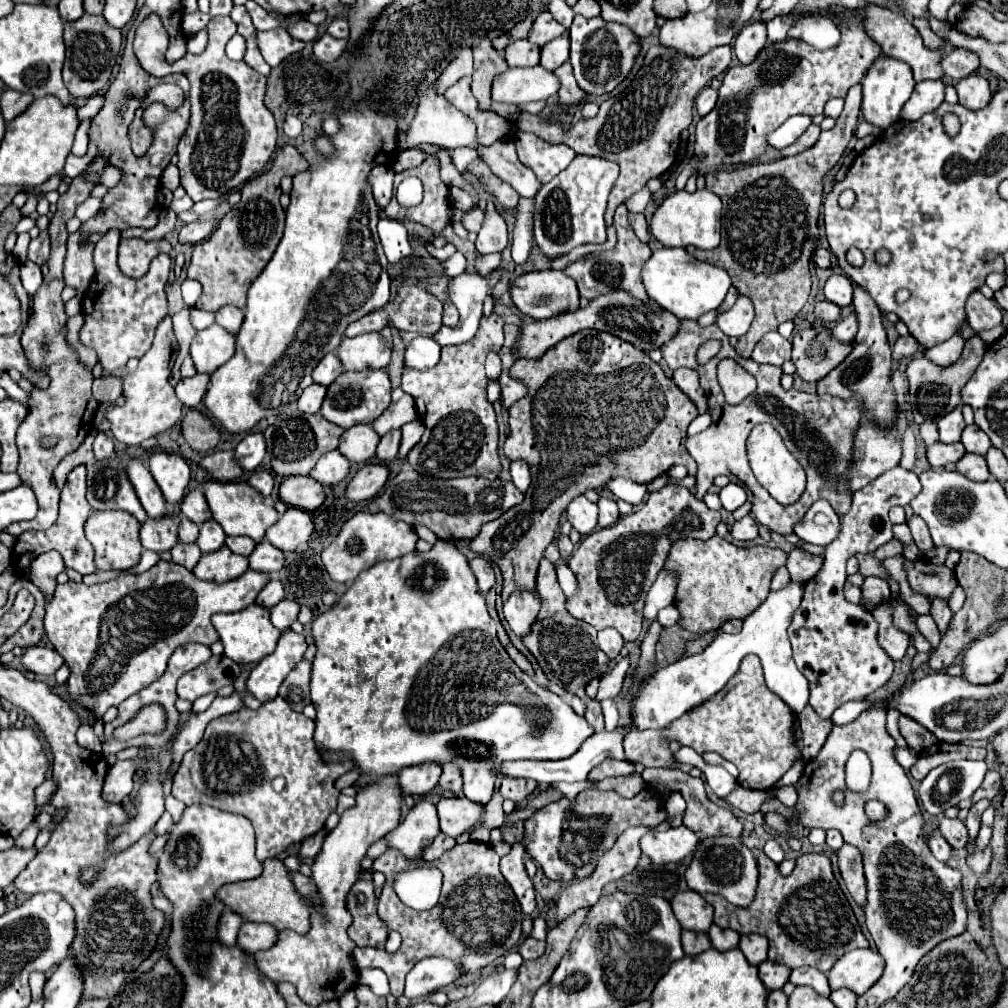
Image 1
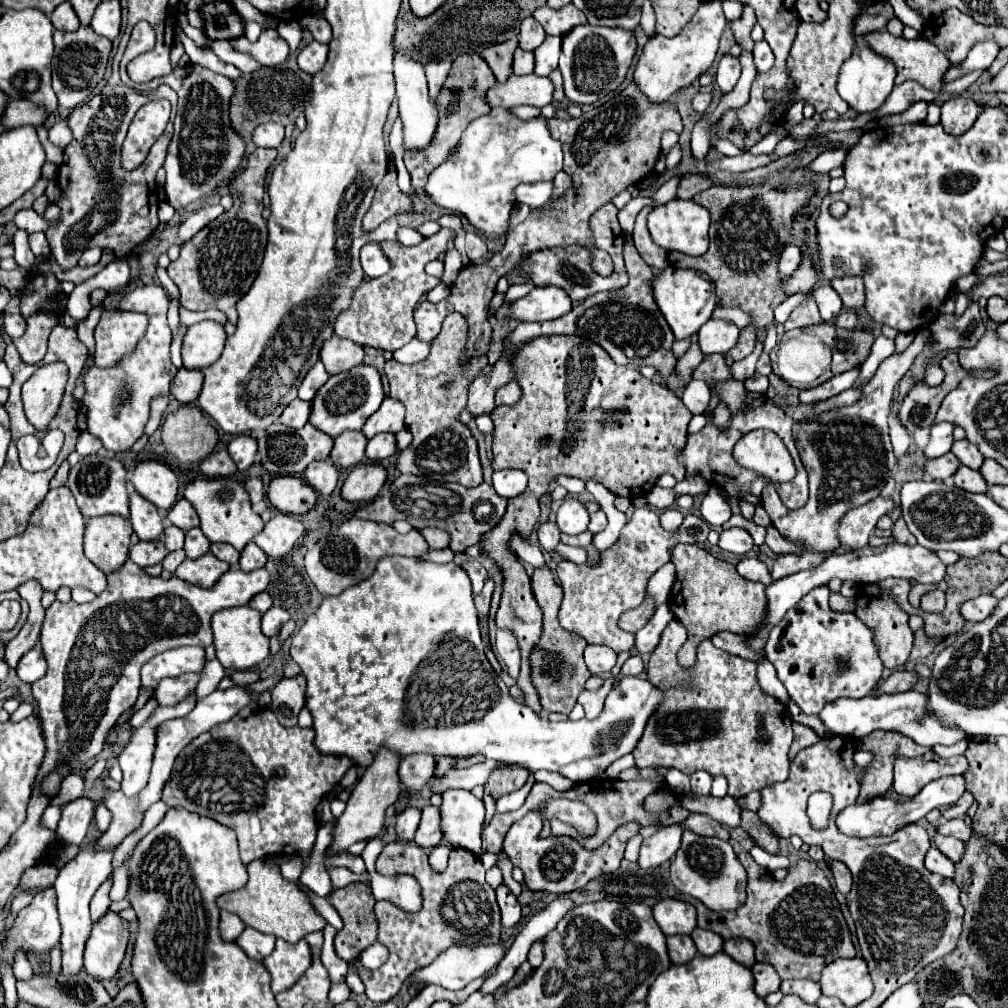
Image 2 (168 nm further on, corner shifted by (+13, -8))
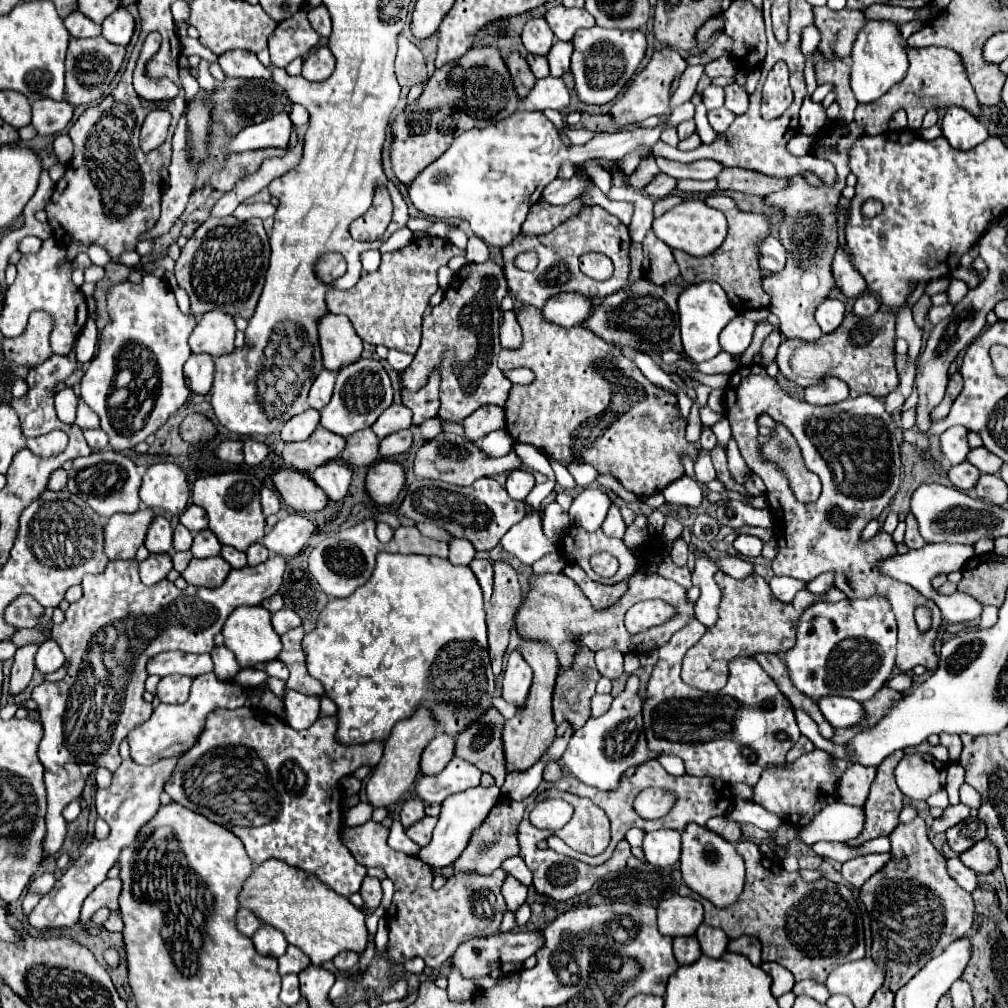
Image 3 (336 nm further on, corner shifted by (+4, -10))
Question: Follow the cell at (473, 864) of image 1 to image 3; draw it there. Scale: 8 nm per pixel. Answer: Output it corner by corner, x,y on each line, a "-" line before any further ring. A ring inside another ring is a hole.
374,820
362,826
344,828
342,840
352,852
356,862
366,868
376,866
386,872
386,878
394,882
394,898
386,910
386,922
390,930
388,940
388,962
392,966
402,966
408,960
420,956
428,968
440,968
458,948
460,942
474,936
490,936
500,932
500,922
506,912
506,902
500,894
500,886
506,878
504,870
496,870
488,876
484,874
454,874
448,884
434,890
434,872
420,862
418,856
408,856
396,852
386,844
388,828

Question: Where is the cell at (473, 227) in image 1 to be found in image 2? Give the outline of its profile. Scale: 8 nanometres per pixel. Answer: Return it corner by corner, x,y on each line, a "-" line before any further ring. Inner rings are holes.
443,227
431,236
425,238
417,246
401,246
397,242
381,242
381,250
391,262
391,270
385,276
365,280
359,284
351,296
351,306
335,318
335,334
341,338
349,338
361,346
369,344
379,350
397,350
409,340
415,338
415,322
413,322
413,310
419,304
421,296
435,288
439,284
437,278
429,276
425,272
425,264
438,258
439,254
447,252
447,243
450,238
455,238
456,232

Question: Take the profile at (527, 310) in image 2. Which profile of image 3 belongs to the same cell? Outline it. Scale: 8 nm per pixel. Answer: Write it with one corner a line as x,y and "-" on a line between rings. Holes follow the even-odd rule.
562,292
548,298
546,306
542,308
542,316
552,324
572,328
582,324
590,316
590,310
592,310
590,300
584,298
582,294

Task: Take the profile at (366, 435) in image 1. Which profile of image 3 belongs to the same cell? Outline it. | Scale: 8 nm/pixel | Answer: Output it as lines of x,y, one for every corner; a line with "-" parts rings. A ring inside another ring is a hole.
370,428
354,432
346,438
342,460
350,466
370,466
378,458
378,444
380,440

